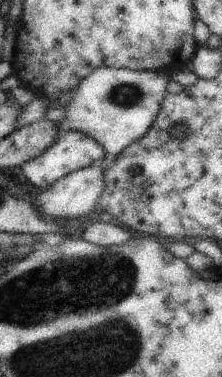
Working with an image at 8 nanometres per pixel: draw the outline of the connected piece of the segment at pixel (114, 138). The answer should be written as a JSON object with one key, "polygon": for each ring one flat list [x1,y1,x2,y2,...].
{"polygon":[[125,67,96,68,77,86,70,103,66,106,66,119,56,122,61,134,67,129,84,132,104,146,105,158,100,164,105,170,111,169,119,158,119,153,131,144,141,144,147,138,161,111,167,93,167,84,172,82,165,72,139,71]]}

